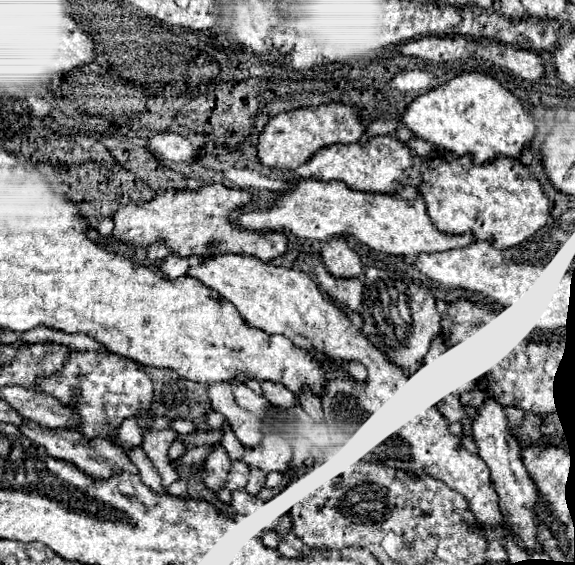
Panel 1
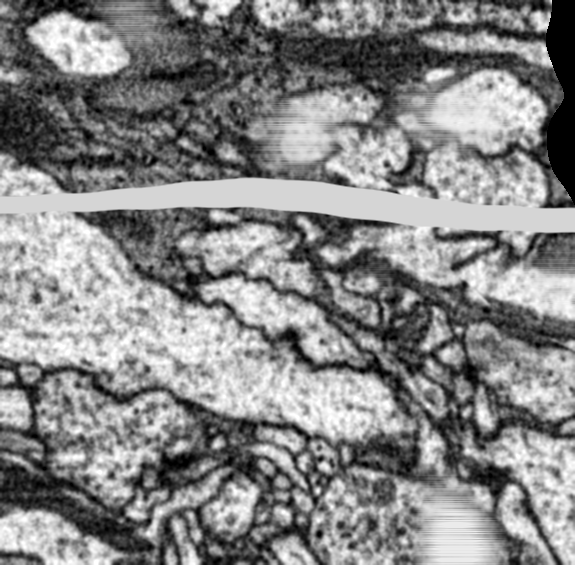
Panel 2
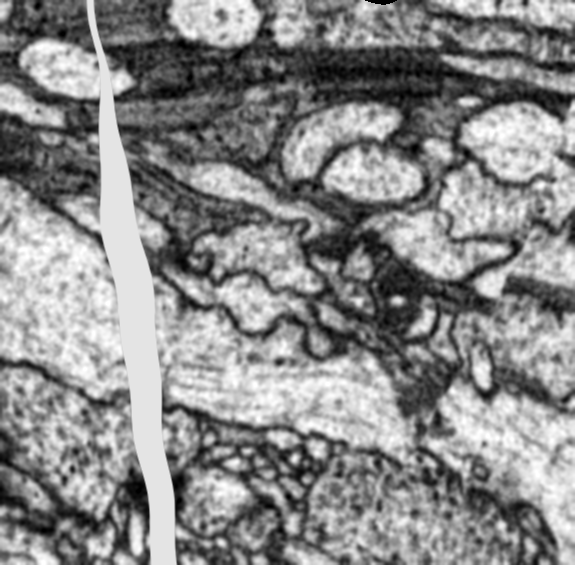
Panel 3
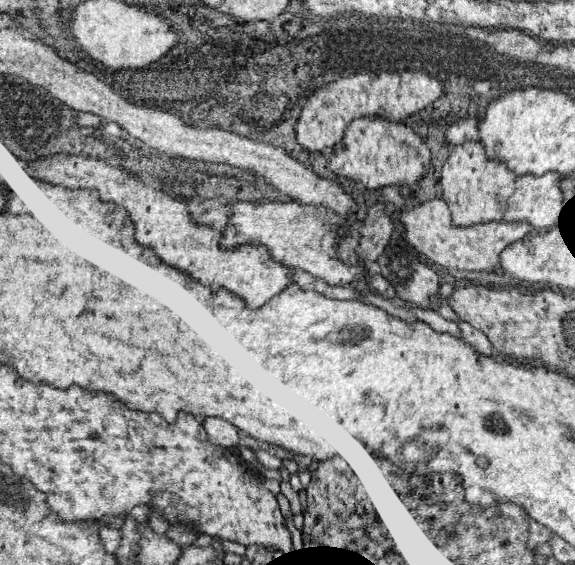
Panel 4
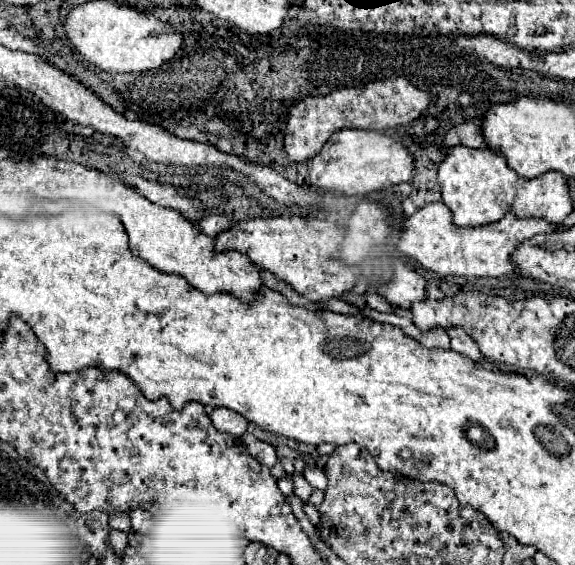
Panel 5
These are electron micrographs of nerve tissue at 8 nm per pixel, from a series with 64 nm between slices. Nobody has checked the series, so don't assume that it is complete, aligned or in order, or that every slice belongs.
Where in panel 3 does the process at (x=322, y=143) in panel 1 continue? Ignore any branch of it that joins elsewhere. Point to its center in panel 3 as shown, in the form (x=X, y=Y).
(x=309, y=147)

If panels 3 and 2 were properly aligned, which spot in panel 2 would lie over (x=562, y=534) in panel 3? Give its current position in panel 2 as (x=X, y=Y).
(x=562, y=551)

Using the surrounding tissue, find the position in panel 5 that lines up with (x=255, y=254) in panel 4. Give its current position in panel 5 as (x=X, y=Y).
(x=242, y=261)

